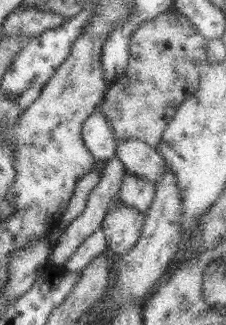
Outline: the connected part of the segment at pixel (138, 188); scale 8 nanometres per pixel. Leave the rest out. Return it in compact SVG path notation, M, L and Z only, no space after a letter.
M125 171L117 195L126 205L145 213L153 202L155 187L155 183Z

